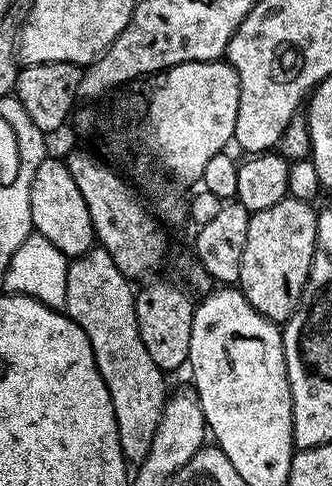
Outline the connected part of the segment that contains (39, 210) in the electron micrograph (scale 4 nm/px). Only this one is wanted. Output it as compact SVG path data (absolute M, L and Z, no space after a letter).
M62 158L43 159L41 165L37 165L37 173L33 173L31 225L38 234L53 241L53 245L57 245L57 249L61 249L61 253L68 257L83 255L96 246L93 221L89 221L89 209L81 197L81 189L77 189L73 177L69 177L69 169Z

